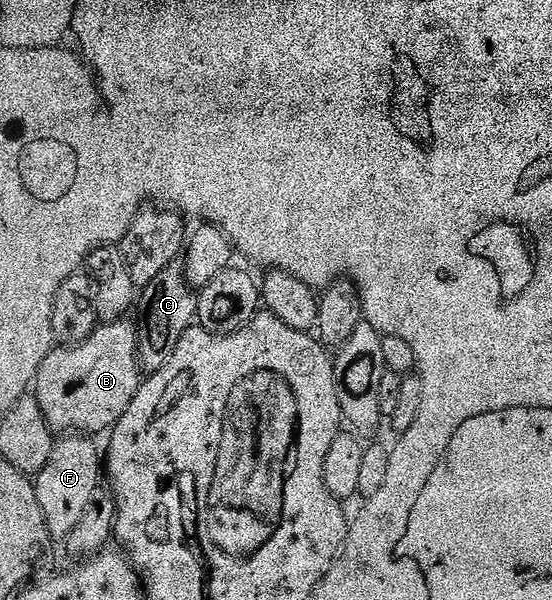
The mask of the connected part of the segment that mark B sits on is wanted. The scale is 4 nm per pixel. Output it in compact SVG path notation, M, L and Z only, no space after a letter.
M127 318L118 319L97 327L86 341L53 346L46 361L42 361L34 398L53 432L96 437L99 431L111 432L122 413L130 409L130 401L134 401L142 382L142 364L138 327L128 322Z

